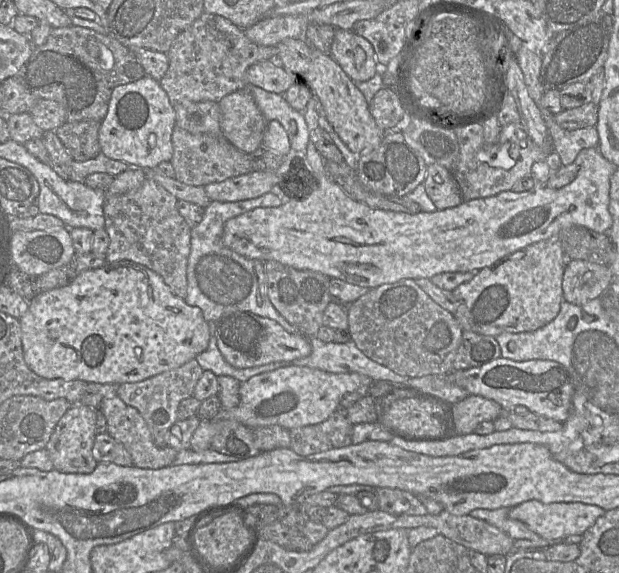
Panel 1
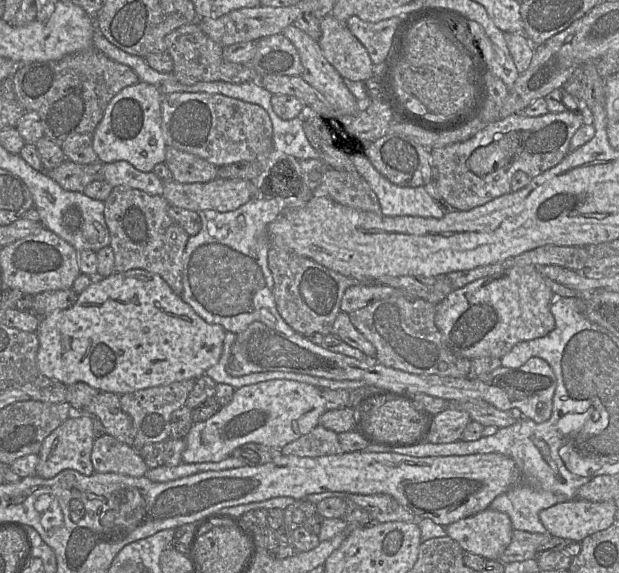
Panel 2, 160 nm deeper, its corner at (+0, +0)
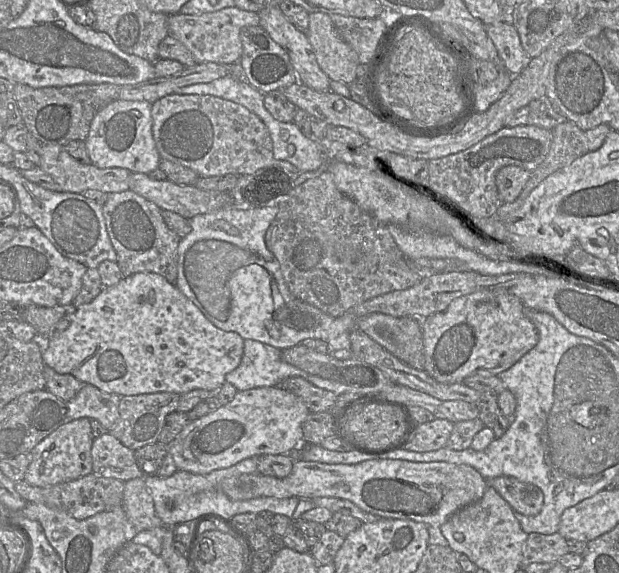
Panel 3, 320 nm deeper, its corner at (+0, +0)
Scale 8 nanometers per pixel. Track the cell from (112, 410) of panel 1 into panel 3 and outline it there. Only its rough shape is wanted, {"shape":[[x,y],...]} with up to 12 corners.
{"shape":[[85,384],[67,401],[67,421],[95,419],[110,430],[122,395]]}

